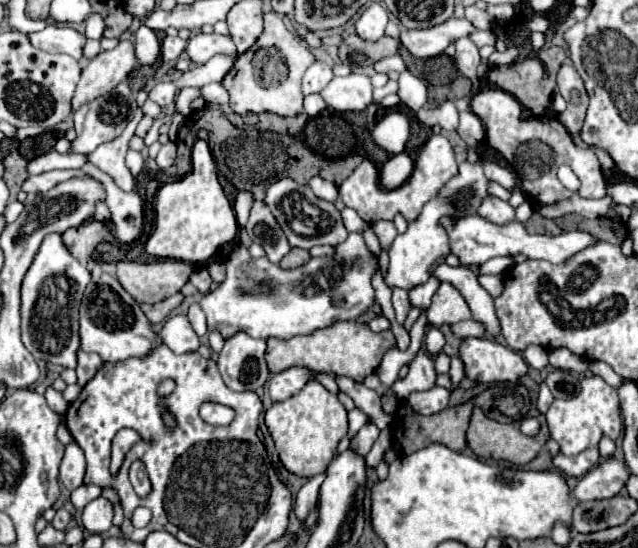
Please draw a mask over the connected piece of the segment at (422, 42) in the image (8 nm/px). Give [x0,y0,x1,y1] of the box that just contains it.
[399,18,475,58]

